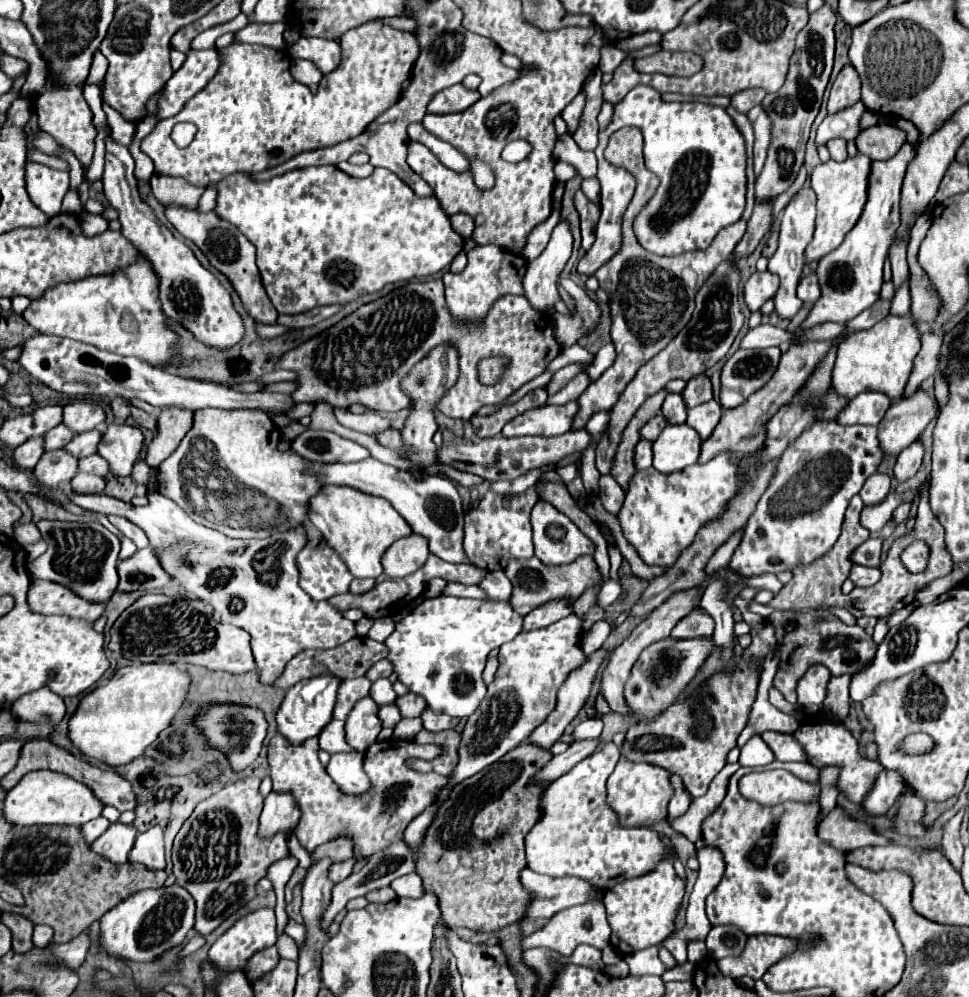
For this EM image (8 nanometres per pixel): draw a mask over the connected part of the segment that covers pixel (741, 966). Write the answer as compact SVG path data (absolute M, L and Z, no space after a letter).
M751 935L741 955L719 959L717 965L723 973L735 979L743 975L761 979L773 963L777 963L783 955L791 953L793 949L795 949L793 939L775 937L775 935Z

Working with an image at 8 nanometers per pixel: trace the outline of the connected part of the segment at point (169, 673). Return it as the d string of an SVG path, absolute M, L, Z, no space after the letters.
M147 663L119 669L107 685L87 693L75 715L69 719L69 737L87 757L95 757L111 767L125 765L145 753L145 749L167 729L183 705L191 677L173 663Z

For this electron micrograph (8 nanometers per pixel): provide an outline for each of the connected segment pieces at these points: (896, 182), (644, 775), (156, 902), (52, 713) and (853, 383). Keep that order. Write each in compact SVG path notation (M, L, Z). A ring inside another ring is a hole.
M905 143L897 155L887 161L873 161L871 179L869 179L869 201L867 207L857 223L845 237L845 241L825 255L817 267L817 277L821 285L821 299L813 305L807 319L795 329L795 341L801 343L803 333L809 327L821 323L847 323L855 319L861 311L871 307L875 299L879 299L879 291L883 285L883 261L887 259L889 245L899 227L899 197L901 197L901 183L907 171L907 163L915 157L915 149Z
M619 757L615 771L607 781L607 803L619 815L619 823L625 827L643 827L663 821L667 817L667 803L673 795L669 773L663 767L649 763L633 763L627 757ZM643 779L643 781L641 781Z
M177 883L169 887L159 887L159 889L143 889L133 895L129 895L125 901L121 901L117 907L107 911L101 919L101 945L109 955L121 955L123 959L131 961L153 961L157 959L163 951L181 945L189 929L193 929L195 923L195 899L189 895L189 891Z
M43 687L39 691L33 691L33 693L27 693L27 695L19 697L13 703L11 711L21 721L57 725L65 717L65 703L49 687Z
M887 315L887 319L875 323L871 329L851 333L837 347L835 361L835 391L849 399L863 391L881 391L893 401L903 395L907 379L913 371L913 359L921 349L921 337L909 315Z

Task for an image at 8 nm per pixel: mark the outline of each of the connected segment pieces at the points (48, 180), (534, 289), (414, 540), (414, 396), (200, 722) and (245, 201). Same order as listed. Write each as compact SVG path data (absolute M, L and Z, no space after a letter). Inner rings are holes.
M27 161L27 191L31 201L49 217L61 211L61 201L70 187L68 171L55 171L37 162Z
M559 221L551 233L545 251L527 265L525 297L537 311L547 311L559 299L557 277L571 255L573 235L567 221Z
M411 533L411 535L399 539L395 545L391 545L387 549L387 553L383 555L385 575L389 579L411 575L419 567L423 567L427 557L429 557L429 543L427 543L427 539L423 535Z
M443 343L443 345L437 345L435 349L431 349L409 371L409 375L401 381L401 389L411 399L411 413L405 419L405 425L401 429L403 441L411 443L411 447L419 447L419 451L423 451L423 459L415 459L415 455L407 455L411 461L421 463L421 465L433 465L435 463L435 459L427 459L427 451L435 451L435 443L433 443L433 433L437 431L435 409L437 409L439 399L457 383L457 379L459 379L459 353L457 353L457 347L453 347L451 343Z
M235 705L209 707L195 719L195 725L207 735L207 741L211 743L211 747L217 747L219 751L227 753L229 763L235 773L243 771L257 759L257 755L261 751L261 743L267 733L267 721L259 709L235 707Z
M333 165L297 169L297 171L289 171L285 175L273 177L269 181L253 181L249 177L249 173L233 173L227 179L223 179L221 183L217 183L217 187L219 187L219 203L217 203L215 211L223 219L233 223L255 245L255 249L257 249L257 265L259 265L259 273L261 273L261 279L263 279L263 287L267 291L271 303L275 305L277 313L297 315L297 313L311 311L313 307L319 307L319 305L349 303L349 301L353 301L353 299L357 299L357 297L361 297L365 293L381 291L389 283L411 281L411 279L435 275L435 273L447 269L449 263L455 259L455 255L463 249L463 237L457 235L451 229L451 221L443 213L443 209L439 207L439 201L433 195L431 197L415 195L407 185L403 185L403 181L399 177L391 175L391 171L387 171L387 169L375 169L375 173L371 177L367 177L367 179L353 179L353 177L345 175L343 171L339 171L337 167L333 167Z

